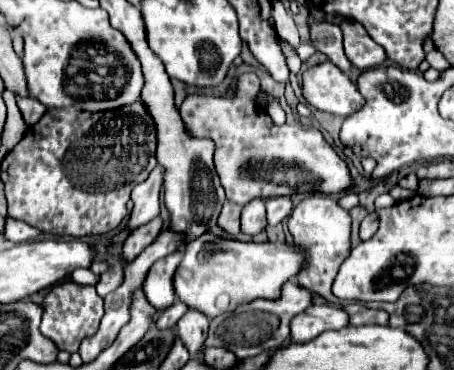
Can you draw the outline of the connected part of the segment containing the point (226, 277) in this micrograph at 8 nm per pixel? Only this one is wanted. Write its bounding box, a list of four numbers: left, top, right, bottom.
[176,234,304,318]

